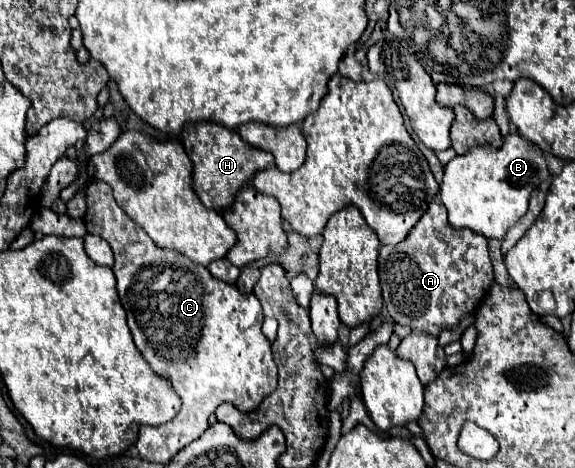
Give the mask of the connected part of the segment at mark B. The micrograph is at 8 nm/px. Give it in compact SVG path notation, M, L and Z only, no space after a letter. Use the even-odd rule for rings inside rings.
M522 135L504 137L500 149L476 147L468 155L456 155L444 167L440 201L448 209L448 221L454 229L472 229L486 239L504 239L528 209L528 199L536 183L548 177L544 153Z

